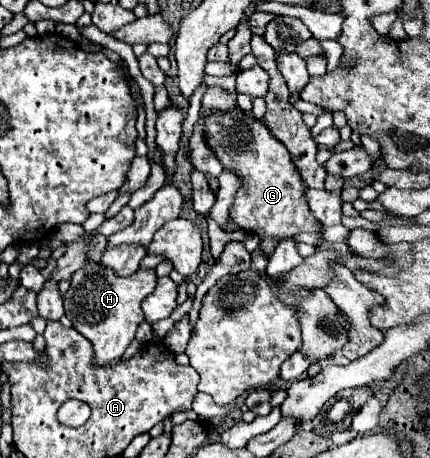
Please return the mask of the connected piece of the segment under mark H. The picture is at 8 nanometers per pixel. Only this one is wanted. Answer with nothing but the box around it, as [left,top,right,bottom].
[64,263,156,365]

